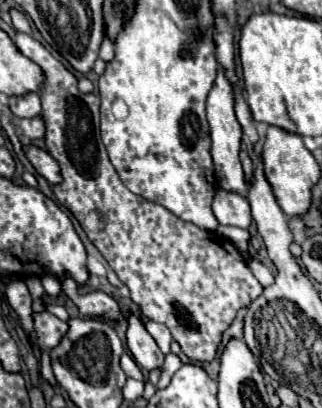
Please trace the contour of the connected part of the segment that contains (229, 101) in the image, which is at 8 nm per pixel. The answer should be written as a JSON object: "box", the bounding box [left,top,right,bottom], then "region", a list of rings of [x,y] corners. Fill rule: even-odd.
{"box":[206,73,246,195],"region":[[[218,73],[216,81],[214,81],[214,87],[208,93],[206,115],[208,115],[208,123],[210,123],[210,137],[212,137],[212,149],[210,151],[212,151],[212,159],[214,159],[214,167],[216,167],[218,185],[222,189],[246,195],[244,173],[242,173],[242,165],[240,165],[240,159],[238,159],[242,127],[240,127],[240,123],[236,119],[236,113],[234,113],[234,87],[228,81],[226,73]]]}

